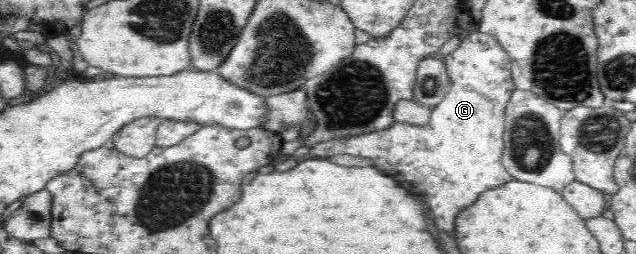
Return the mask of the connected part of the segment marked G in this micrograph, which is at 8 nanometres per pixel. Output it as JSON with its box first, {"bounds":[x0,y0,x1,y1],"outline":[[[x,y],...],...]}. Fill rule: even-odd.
{"bounds":[338,29,514,235],"outline":[[[477,29],[463,36],[462,43],[452,53],[446,54],[441,59],[451,84],[446,95],[431,108],[429,120],[425,124],[412,125],[394,120],[385,128],[338,138],[338,145],[340,145],[340,152],[344,151],[350,155],[360,155],[370,159],[374,169],[389,176],[398,184],[404,181],[404,185],[406,183],[414,183],[414,187],[420,185],[420,191],[428,193],[428,201],[430,201],[430,209],[434,213],[432,217],[436,225],[440,230],[451,235],[451,231],[454,230],[454,224],[452,224],[454,215],[464,206],[474,203],[478,197],[476,193],[482,192],[482,189],[488,191],[504,183],[506,179],[510,179],[501,162],[501,151],[503,150],[505,109],[514,89],[514,83],[510,79],[507,53],[491,35],[479,32]],[[446,203],[452,205],[452,215],[442,215],[448,211]]]}

